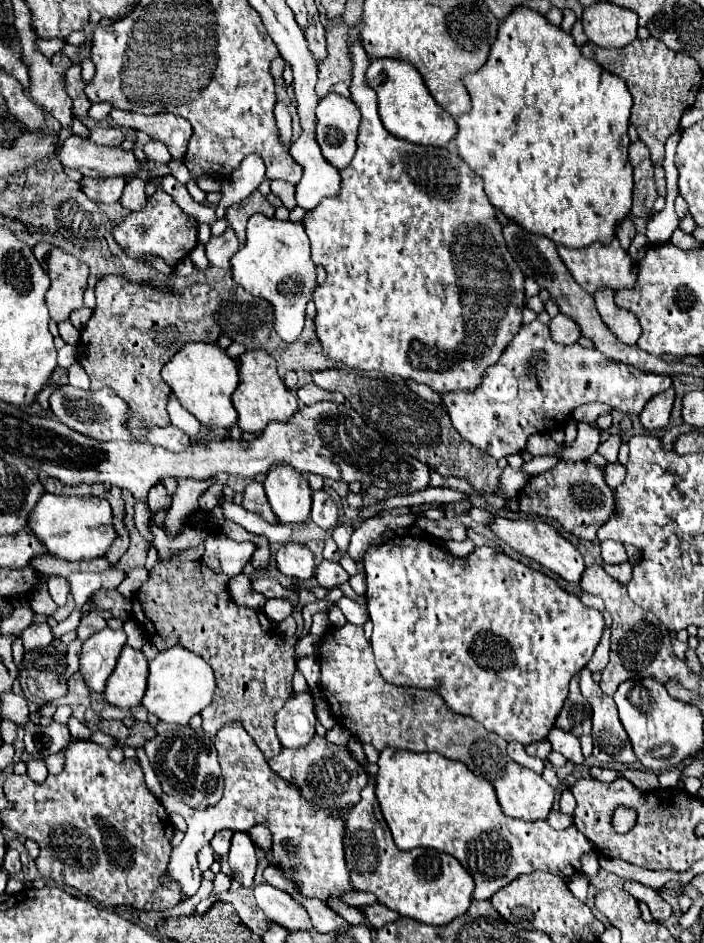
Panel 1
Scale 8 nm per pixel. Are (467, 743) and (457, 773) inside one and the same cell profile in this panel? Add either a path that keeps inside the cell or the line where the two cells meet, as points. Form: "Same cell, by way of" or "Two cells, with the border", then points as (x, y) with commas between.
Two cells, with the border (423, 752), (439, 752), (439, 754), (449, 758), (449, 760), (465, 763), (466, 767), (474, 775), (488, 780), (494, 789)

